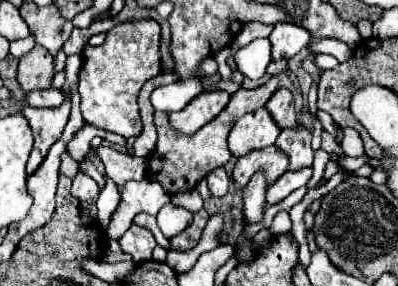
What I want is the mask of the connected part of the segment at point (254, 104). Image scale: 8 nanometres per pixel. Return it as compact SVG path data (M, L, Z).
M273 76L267 84L255 88L255 90L239 88L235 94L231 94L231 102L227 104L225 110L221 110L221 116L217 116L217 120L213 120L213 124L205 124L205 128L201 128L201 132L197 132L197 136L181 136L179 132L173 132L173 128L169 126L167 114L156 111L154 124L157 131L157 146L155 146L155 152L151 152L147 156L147 164L149 164L147 178L153 182L159 182L167 194L191 192L199 184L199 180L205 178L213 168L229 162L231 152L229 152L227 136L229 136L233 124L237 122L237 118L265 106L277 88L279 88L277 76Z

